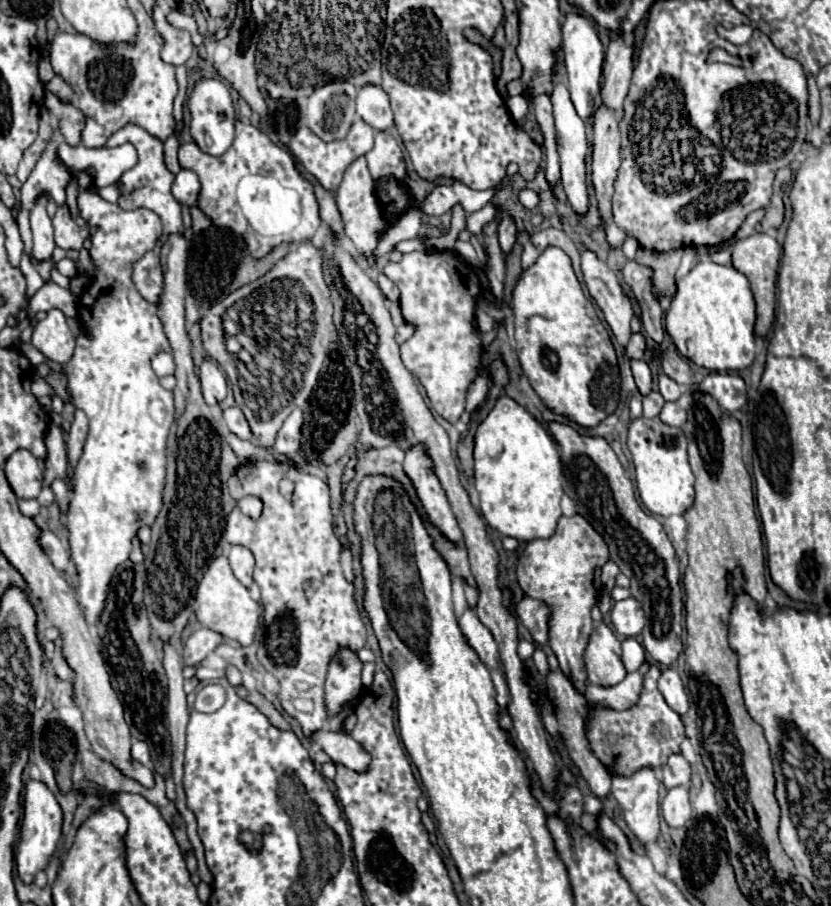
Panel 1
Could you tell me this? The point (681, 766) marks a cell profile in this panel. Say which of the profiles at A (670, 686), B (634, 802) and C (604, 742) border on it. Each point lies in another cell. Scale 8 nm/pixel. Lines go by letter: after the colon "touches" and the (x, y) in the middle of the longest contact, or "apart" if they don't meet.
A: apart
B: touches (658, 779)
C: touches (665, 763)

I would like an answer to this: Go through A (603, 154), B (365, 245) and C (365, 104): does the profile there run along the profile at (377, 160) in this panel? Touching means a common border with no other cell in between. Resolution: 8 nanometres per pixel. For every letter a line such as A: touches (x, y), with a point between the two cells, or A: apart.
A: apart
B: touches (368, 168)
C: touches (383, 130)

